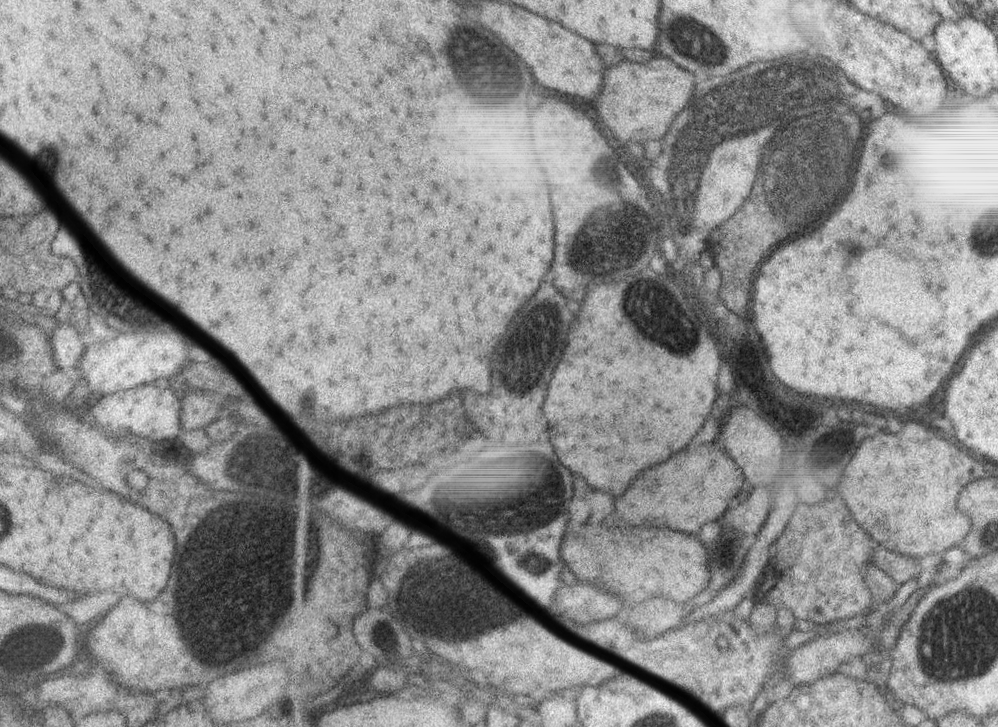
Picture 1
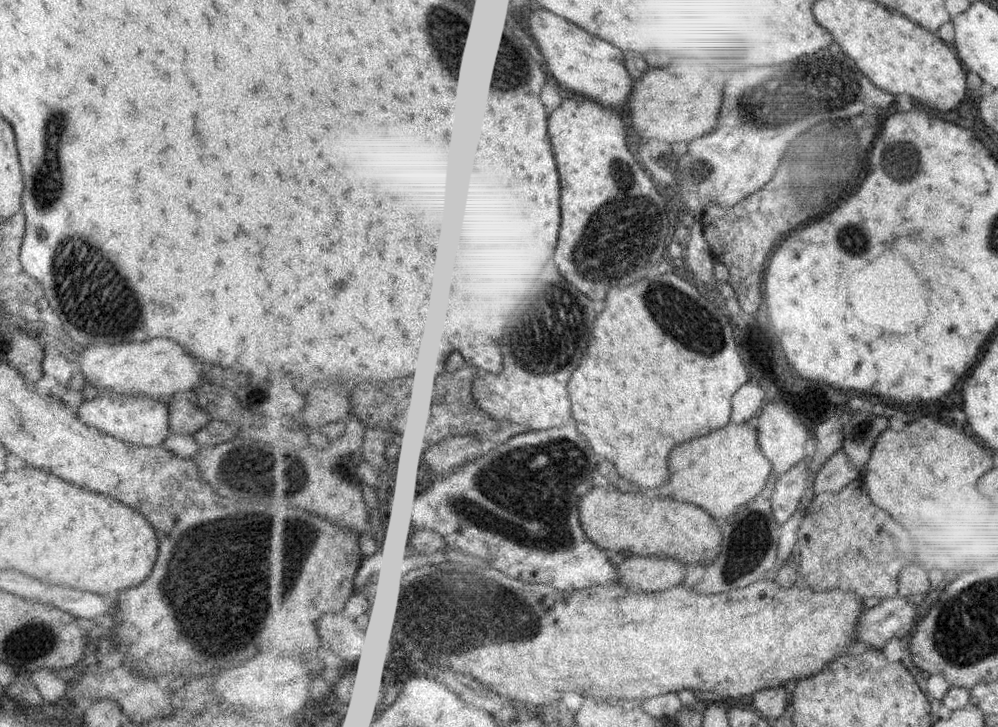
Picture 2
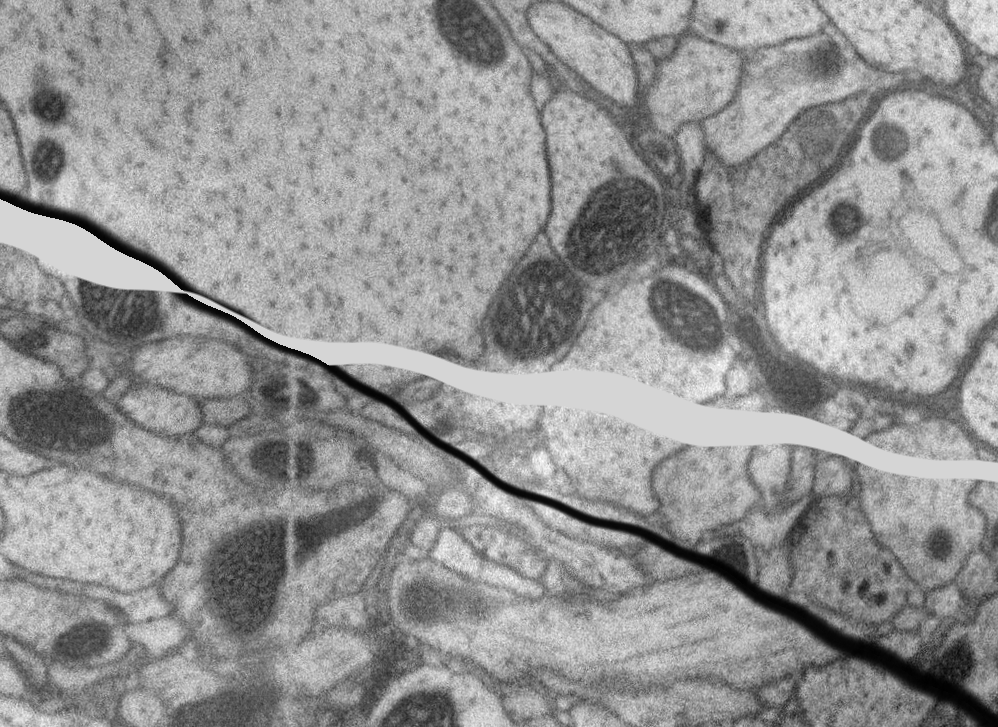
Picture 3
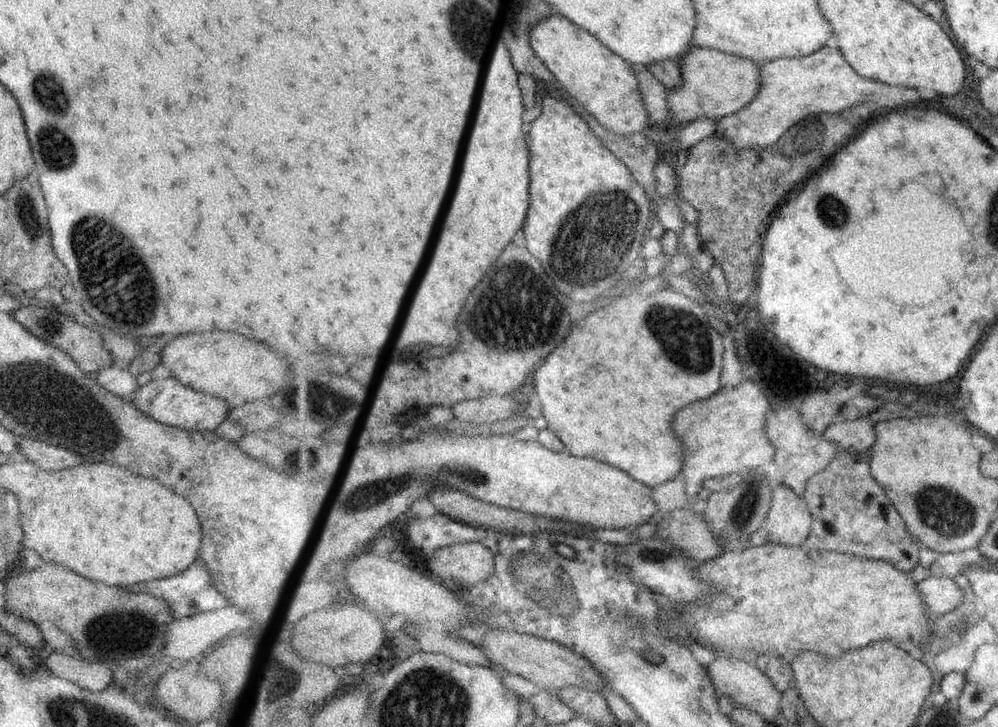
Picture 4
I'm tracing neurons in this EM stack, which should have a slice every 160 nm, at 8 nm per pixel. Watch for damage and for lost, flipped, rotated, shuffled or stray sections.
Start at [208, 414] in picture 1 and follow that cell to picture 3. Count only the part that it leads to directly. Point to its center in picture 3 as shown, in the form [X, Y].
[223, 412]

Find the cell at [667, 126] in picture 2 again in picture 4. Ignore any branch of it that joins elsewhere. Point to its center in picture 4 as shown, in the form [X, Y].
[717, 84]

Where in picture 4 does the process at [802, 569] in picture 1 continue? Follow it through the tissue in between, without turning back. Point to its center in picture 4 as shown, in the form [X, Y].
[851, 510]

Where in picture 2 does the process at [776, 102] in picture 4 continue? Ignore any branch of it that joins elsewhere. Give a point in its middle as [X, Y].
[764, 109]

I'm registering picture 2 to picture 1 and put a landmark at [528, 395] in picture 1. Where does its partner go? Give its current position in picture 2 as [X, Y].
[553, 383]

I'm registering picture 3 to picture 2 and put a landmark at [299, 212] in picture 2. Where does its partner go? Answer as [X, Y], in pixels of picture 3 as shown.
[311, 207]

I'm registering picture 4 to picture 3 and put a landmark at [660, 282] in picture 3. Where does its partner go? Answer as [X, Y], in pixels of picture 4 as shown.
[648, 290]

